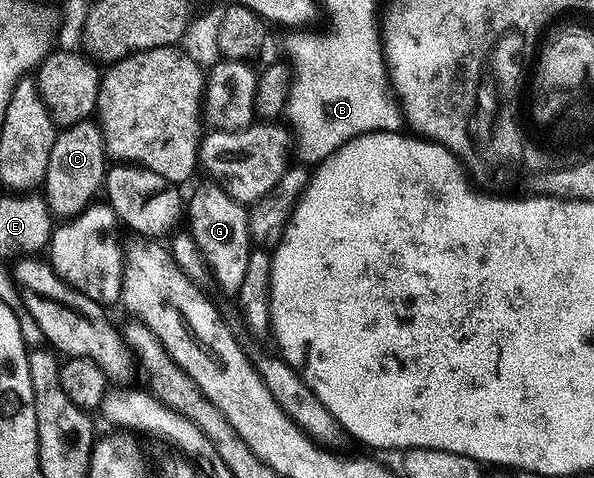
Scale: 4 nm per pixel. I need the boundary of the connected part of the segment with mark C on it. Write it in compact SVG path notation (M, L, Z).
M91 119L72 122L62 128L53 143L43 182L43 197L47 208L59 219L70 219L87 209L96 198L95 193L106 180L107 156L103 133Z

